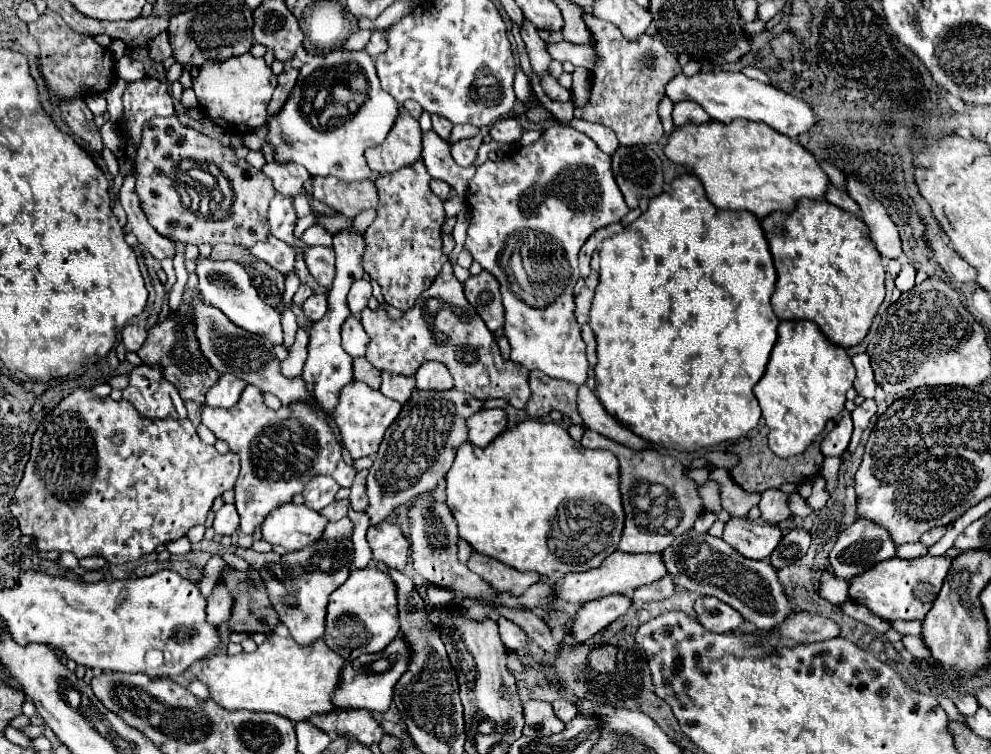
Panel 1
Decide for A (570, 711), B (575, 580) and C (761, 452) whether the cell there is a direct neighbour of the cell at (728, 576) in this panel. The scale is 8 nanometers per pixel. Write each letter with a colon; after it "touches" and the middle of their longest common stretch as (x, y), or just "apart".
A: apart
B: touches (664, 563)
C: apart

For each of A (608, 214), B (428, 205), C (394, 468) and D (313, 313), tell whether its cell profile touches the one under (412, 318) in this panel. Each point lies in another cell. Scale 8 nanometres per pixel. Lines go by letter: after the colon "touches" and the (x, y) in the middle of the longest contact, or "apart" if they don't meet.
A: touches (519, 364)
B: touches (426, 289)
C: touches (468, 393)
D: apart

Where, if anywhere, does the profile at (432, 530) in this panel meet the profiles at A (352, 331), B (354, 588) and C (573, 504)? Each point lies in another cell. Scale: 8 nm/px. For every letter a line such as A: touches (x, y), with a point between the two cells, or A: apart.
A: apart
B: apart
C: touches (454, 518)

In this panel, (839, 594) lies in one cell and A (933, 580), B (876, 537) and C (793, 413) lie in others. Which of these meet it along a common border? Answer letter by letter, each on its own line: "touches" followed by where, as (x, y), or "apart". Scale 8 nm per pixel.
A: touches (848, 591)
B: touches (840, 577)
C: apart

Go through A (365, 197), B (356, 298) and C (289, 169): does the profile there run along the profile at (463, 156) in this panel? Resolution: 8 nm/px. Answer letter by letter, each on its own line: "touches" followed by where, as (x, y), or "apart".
A: apart
B: apart
C: apart

